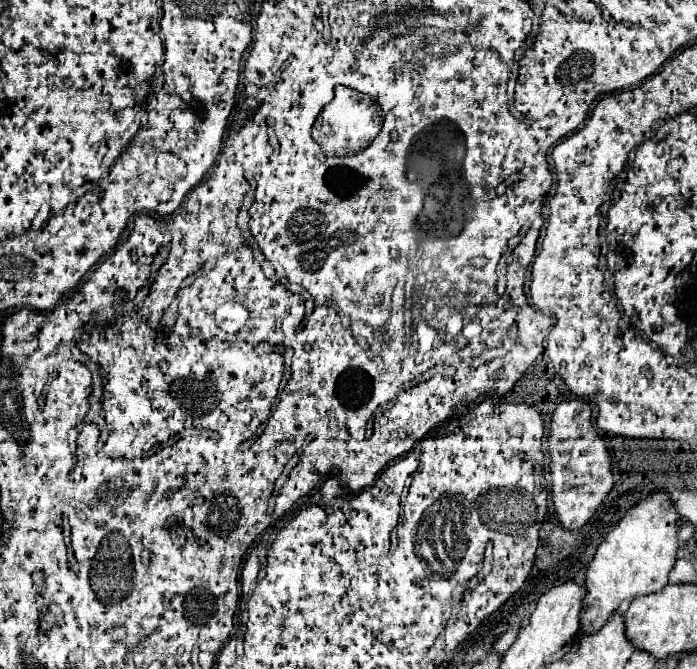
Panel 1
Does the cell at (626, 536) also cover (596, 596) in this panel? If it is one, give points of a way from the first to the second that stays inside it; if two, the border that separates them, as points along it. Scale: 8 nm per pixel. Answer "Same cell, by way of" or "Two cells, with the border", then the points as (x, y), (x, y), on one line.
Same cell, by way of (612, 560)

